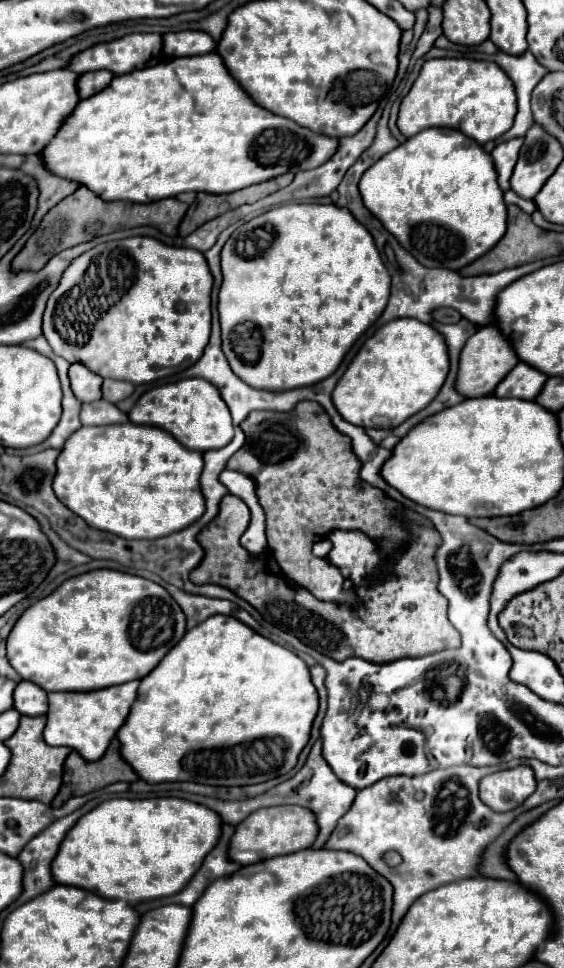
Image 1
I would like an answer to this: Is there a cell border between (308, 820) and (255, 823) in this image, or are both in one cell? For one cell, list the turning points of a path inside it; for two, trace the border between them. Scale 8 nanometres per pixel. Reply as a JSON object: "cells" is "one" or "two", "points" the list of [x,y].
{"cells":"one","points":[[275,835],[266,827]]}

